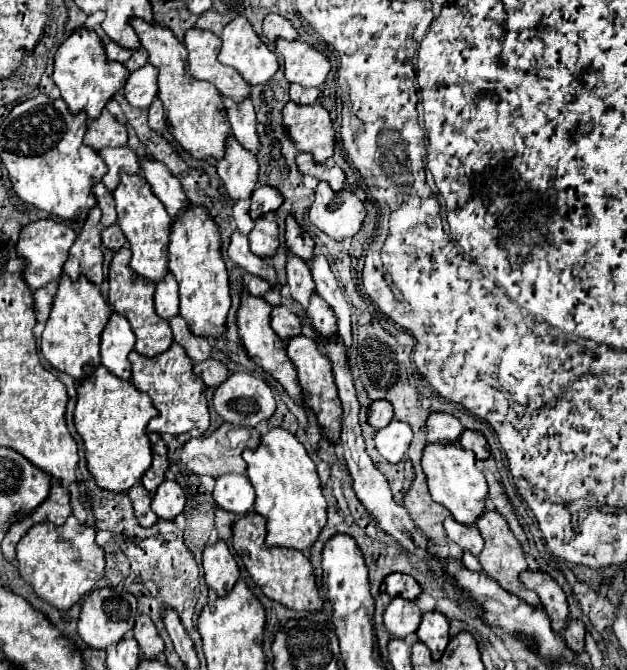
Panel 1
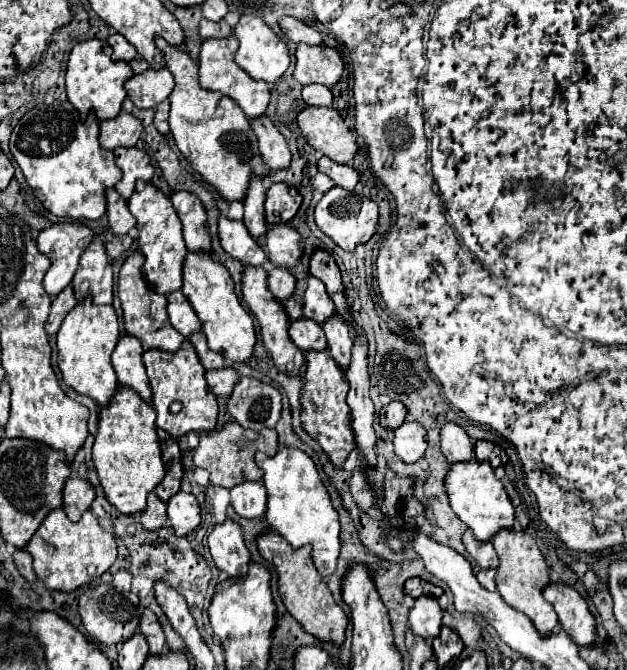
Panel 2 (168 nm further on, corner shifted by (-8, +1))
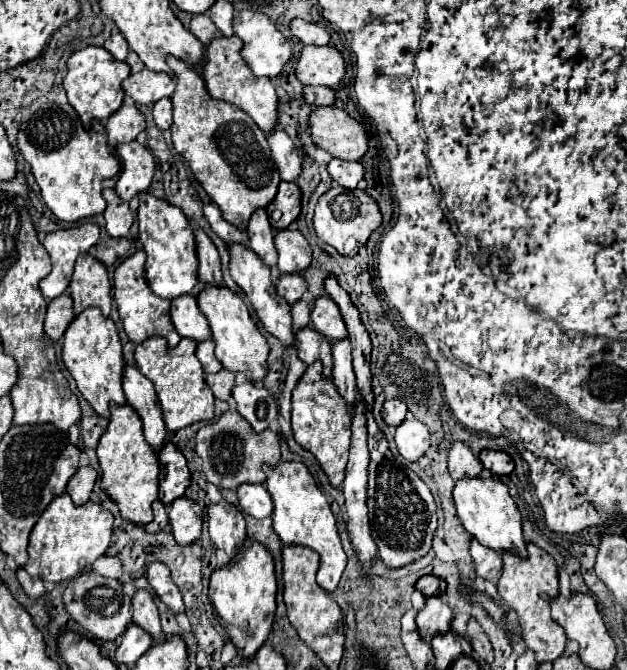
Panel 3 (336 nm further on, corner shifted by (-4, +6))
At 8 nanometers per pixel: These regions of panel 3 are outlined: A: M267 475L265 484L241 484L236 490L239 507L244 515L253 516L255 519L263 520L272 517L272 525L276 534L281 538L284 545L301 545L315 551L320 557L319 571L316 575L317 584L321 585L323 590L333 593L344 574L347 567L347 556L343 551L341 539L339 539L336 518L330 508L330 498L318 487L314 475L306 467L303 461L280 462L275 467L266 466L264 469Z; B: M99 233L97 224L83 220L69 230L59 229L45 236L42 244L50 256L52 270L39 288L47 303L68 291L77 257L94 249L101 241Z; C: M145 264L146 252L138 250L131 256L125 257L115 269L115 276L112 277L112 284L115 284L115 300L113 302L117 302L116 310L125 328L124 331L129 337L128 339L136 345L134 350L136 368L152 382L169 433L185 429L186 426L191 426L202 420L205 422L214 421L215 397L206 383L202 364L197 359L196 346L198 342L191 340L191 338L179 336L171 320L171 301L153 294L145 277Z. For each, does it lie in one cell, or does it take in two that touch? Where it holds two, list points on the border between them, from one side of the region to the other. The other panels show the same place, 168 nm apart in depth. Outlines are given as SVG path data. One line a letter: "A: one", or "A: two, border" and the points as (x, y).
A: two, border (265, 484), (266, 490), (272, 499), (272, 516)
B: one
C: two, border (181, 337), (173, 347), (160, 335), (150, 335), (136, 345)

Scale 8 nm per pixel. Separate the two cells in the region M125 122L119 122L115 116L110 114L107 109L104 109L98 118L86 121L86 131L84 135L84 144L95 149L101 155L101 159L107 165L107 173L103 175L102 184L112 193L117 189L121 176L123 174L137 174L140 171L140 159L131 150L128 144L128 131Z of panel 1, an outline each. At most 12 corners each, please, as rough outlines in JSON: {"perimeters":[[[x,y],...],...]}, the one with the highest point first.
{"perimeters":[[[104,109],[86,121],[84,144],[128,145],[125,122]],[[130,145],[98,151],[107,165],[102,184],[112,193],[123,174],[137,174]]]}

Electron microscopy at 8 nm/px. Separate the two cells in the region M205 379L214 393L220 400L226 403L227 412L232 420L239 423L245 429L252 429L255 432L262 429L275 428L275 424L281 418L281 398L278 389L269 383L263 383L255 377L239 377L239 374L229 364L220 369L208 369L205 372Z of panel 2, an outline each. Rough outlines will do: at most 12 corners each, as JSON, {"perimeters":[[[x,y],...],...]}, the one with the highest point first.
{"perimeters":[[[227,364],[206,370],[210,391],[220,400],[231,396],[240,377]],[[240,377],[224,402],[232,420],[258,432],[281,418],[280,392]]]}

